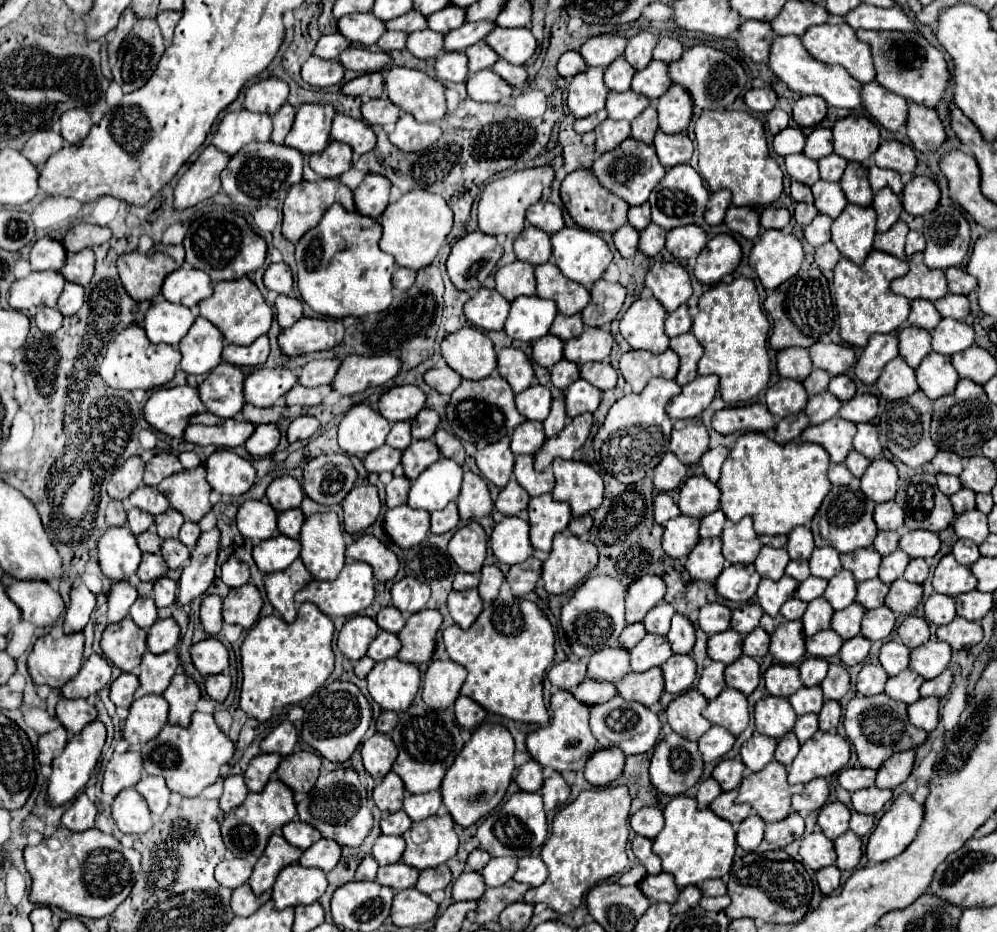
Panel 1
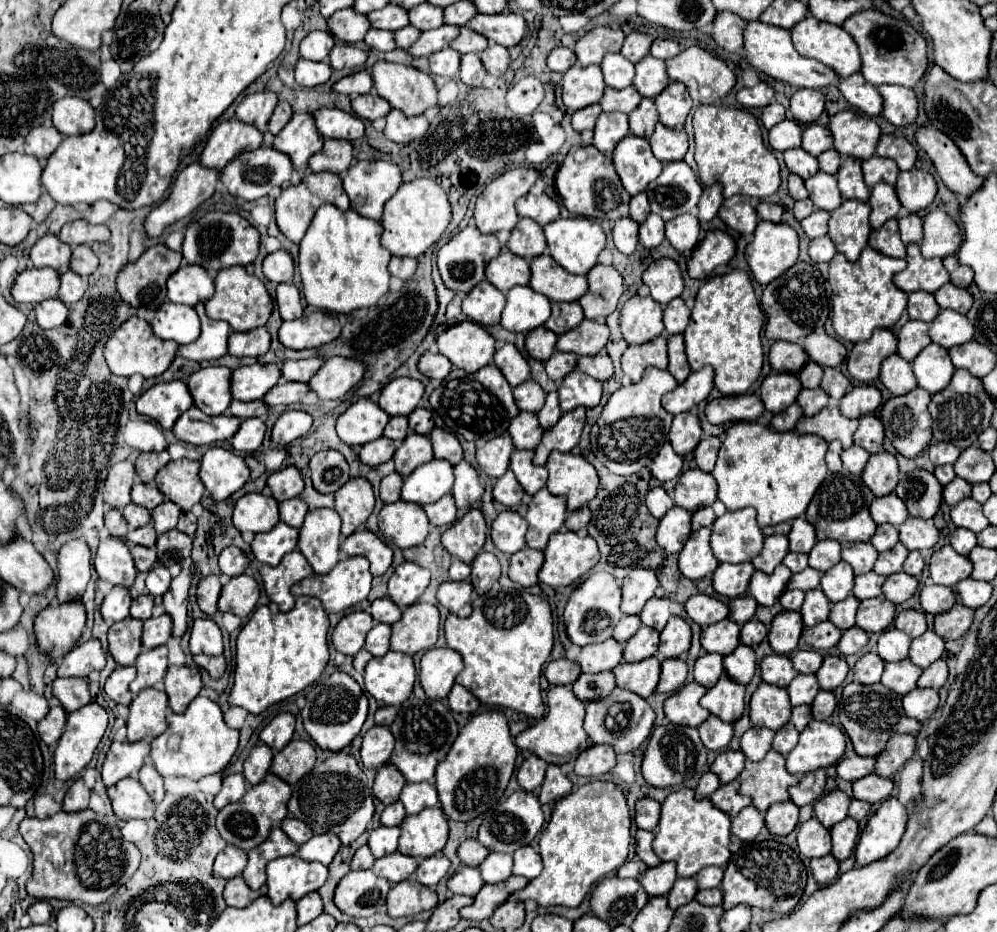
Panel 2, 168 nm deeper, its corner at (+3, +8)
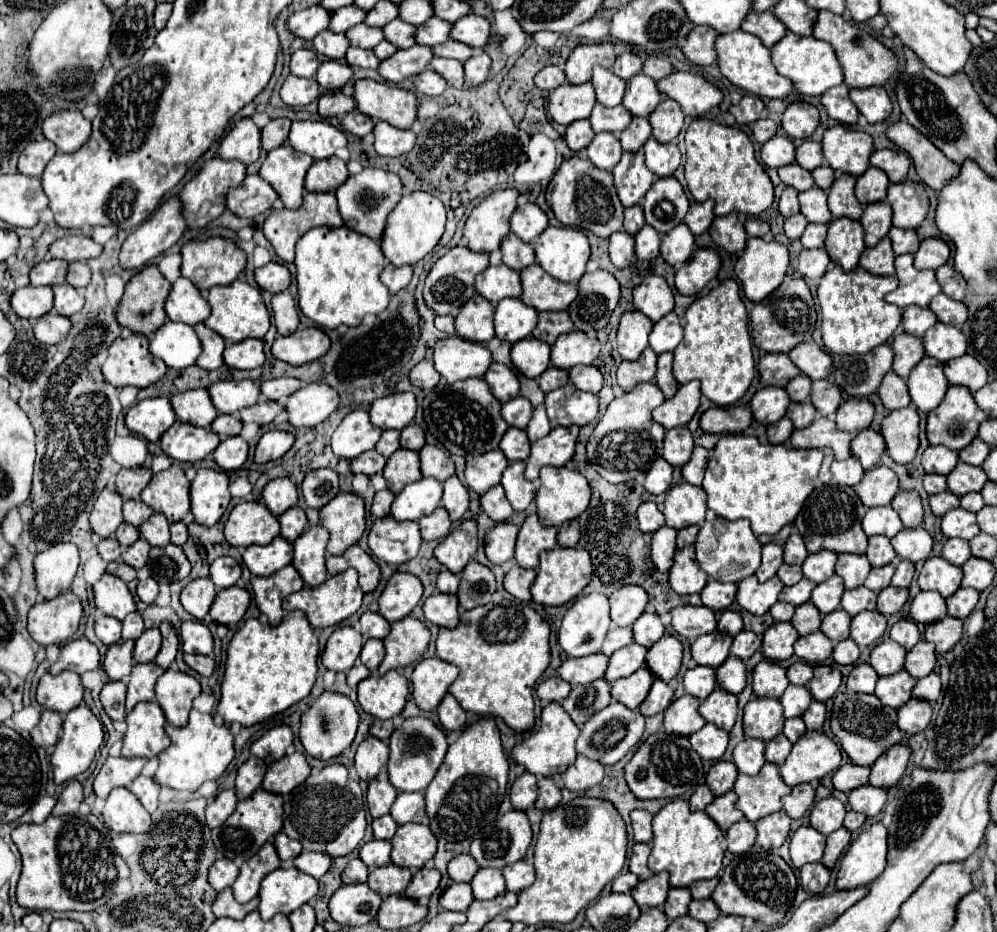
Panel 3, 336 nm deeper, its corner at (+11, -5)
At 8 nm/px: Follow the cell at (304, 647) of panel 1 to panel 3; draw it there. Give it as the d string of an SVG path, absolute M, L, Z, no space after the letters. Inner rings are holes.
M301 610L289 612L279 626L261 624L257 618L247 620L229 642L217 712L227 724L239 722L241 726L253 726L303 700L311 692L317 676L313 652L319 656L317 634Z

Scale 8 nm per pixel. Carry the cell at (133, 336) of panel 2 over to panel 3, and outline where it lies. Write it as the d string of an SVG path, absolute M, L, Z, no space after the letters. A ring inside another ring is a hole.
M141 334L117 338L109 346L109 356L103 366L107 366L103 378L113 386L147 388L167 372L165 362L149 354L149 340Z

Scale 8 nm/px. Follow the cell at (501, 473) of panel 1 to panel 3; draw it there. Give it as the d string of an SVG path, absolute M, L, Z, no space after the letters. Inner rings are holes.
M501 450L475 456L473 460L467 462L467 468L465 468L467 486L477 494L485 494L489 488L501 482L501 474L507 468L507 464L509 462Z

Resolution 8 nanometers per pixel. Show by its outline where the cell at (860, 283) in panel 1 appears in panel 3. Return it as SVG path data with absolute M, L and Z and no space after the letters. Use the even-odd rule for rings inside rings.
M831 266L821 278L817 299L821 309L823 344L831 354L867 354L879 344L885 344L901 322L901 310L887 304L883 296L897 288L895 276L873 276L865 268L857 266L851 272L843 272L841 266Z

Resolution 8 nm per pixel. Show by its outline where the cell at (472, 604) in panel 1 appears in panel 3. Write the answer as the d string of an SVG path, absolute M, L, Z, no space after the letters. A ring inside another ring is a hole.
M435 592L423 604L425 618L443 628L455 628L459 624L459 600L455 594Z

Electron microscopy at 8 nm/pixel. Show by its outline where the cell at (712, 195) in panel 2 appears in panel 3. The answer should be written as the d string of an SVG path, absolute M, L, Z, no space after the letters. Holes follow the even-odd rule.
M705 200L705 202L695 202L689 208L689 214L685 214L685 224L689 226L689 230L699 236L703 234L711 222L713 222L715 214L713 214L713 200Z

